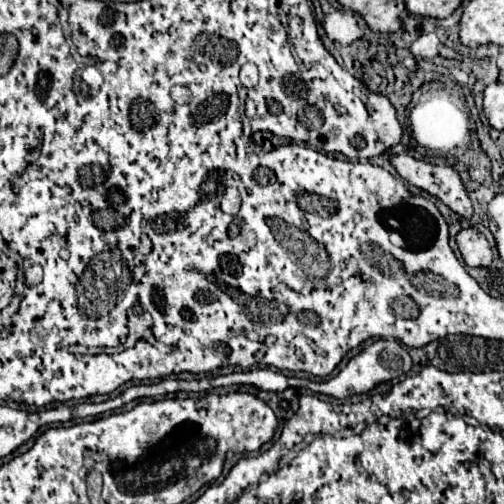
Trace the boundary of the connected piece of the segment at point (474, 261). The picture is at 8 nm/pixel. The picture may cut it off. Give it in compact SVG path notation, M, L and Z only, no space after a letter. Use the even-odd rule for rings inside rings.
M476 228L460 230L456 236L462 258L468 266L490 266L492 264L492 248L482 232Z

